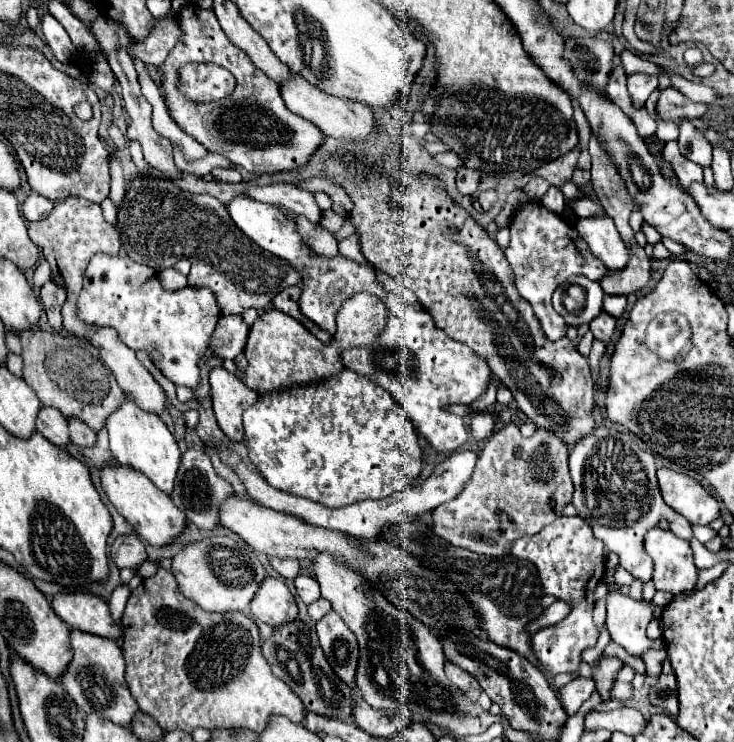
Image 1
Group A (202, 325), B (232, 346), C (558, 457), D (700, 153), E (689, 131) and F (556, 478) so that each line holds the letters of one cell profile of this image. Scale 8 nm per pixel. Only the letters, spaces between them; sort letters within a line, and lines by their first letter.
A
B
C F
D E

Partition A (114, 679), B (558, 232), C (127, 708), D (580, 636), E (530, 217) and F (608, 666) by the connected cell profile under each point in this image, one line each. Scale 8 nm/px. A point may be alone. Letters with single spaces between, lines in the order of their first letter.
A C
B E
D
F

